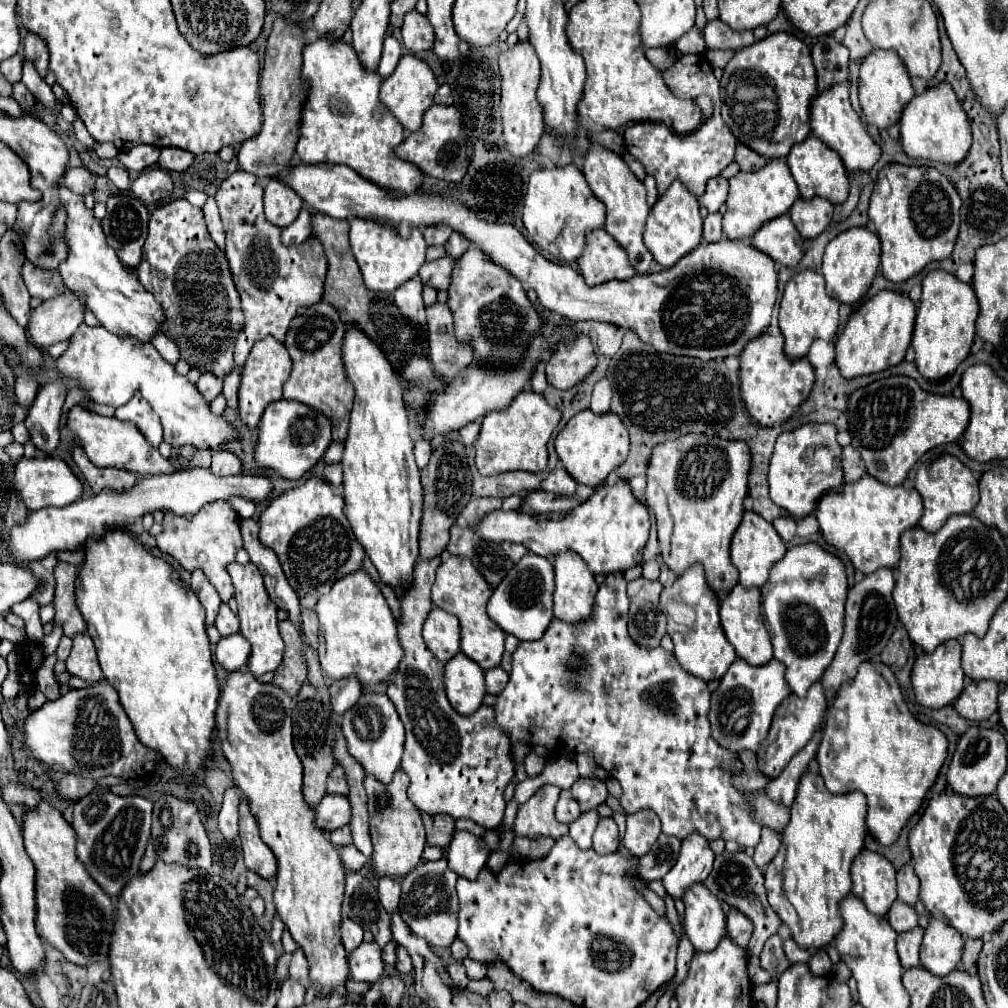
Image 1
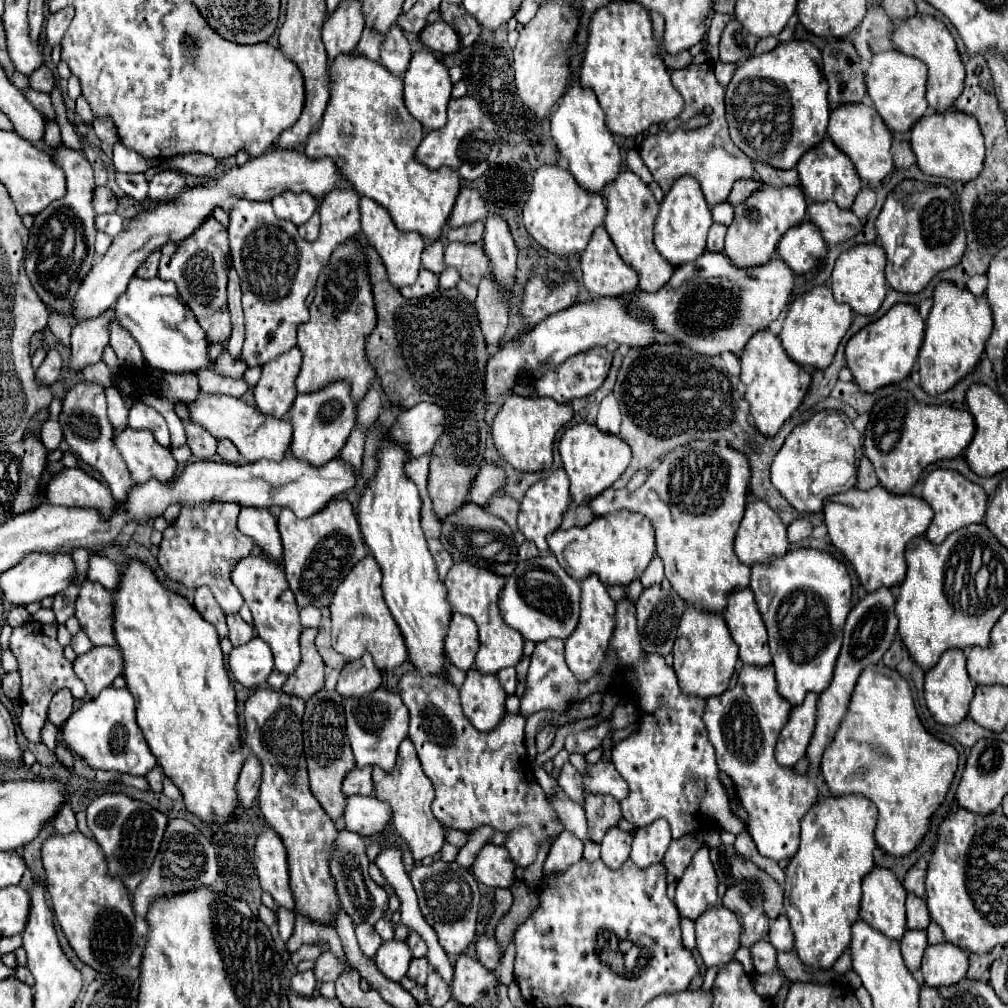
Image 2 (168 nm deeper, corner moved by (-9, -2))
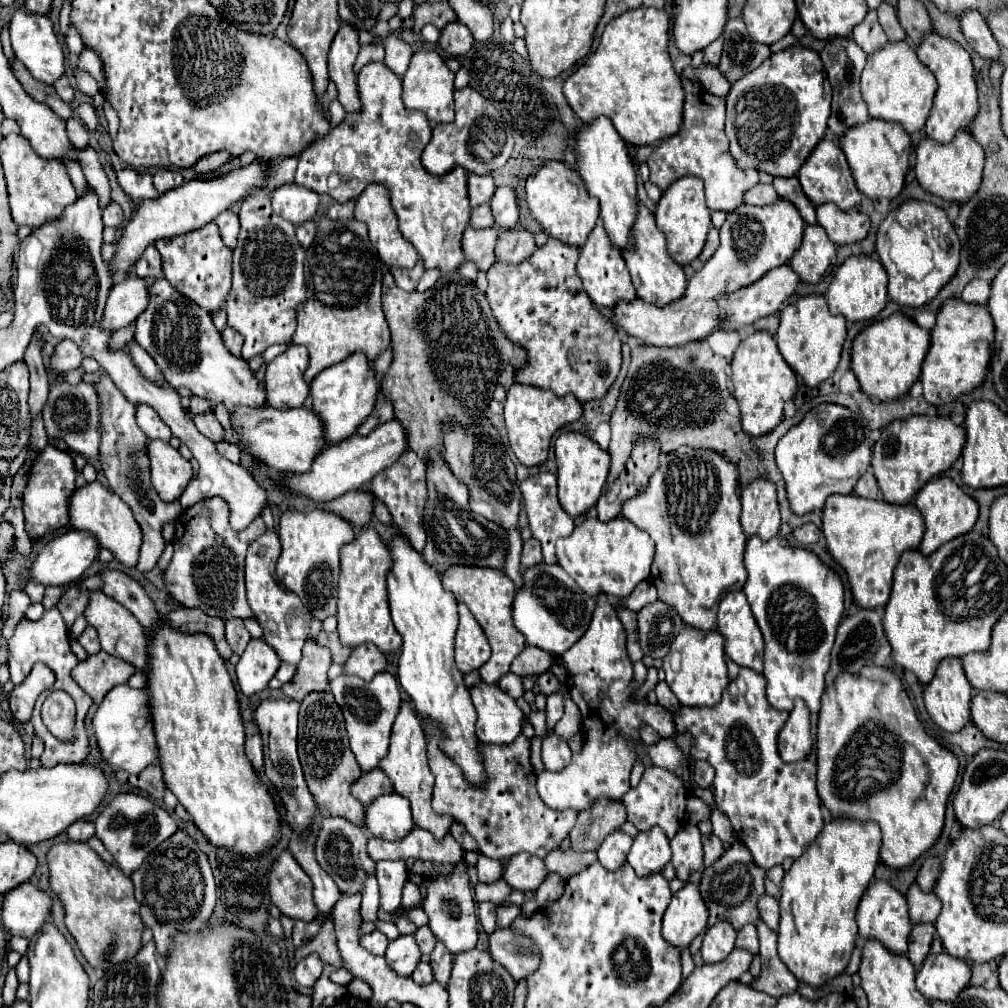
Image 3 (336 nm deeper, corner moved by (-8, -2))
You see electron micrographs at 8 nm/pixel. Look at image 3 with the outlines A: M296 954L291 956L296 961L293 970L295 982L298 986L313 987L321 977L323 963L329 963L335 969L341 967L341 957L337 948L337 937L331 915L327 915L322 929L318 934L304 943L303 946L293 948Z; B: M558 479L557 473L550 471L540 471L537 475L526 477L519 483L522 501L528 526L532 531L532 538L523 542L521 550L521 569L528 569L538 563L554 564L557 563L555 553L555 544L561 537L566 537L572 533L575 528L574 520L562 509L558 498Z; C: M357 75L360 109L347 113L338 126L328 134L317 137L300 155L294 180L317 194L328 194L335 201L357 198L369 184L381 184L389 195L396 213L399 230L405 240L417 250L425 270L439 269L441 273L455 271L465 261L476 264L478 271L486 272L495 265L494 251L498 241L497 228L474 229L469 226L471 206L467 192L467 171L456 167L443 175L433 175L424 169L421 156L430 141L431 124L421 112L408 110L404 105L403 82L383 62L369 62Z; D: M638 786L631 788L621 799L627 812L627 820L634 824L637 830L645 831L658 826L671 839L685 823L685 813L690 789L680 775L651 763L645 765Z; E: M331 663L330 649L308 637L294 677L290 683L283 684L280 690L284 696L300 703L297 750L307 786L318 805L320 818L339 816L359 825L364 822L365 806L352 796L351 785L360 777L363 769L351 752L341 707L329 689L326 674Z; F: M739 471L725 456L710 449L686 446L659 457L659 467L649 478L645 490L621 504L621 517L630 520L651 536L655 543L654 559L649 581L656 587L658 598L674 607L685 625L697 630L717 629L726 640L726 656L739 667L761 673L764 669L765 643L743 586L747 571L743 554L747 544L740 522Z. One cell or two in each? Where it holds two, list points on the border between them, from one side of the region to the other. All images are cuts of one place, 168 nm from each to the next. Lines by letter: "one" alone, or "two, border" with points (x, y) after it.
A: two, border (323, 962), (315, 954), (310, 954), (297, 963)
B: two, border (532, 537), (539, 541), (543, 562)
C: two, border (468, 225), (464, 229), (460, 240), (460, 247), (465, 260)
D: one
E: two, border (328, 689), (311, 691), (301, 703)
F: two, border (742, 589), (731, 589), (719, 600), (716, 615), (717, 628)

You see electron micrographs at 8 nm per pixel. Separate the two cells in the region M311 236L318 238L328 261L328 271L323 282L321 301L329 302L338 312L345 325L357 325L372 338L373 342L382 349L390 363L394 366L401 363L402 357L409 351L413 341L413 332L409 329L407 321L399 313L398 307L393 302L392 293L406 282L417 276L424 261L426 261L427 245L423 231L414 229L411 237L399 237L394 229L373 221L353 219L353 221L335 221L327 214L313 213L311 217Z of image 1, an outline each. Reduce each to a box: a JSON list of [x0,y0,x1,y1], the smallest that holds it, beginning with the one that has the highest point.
[[311,213,413,366],[349,219,427,295]]

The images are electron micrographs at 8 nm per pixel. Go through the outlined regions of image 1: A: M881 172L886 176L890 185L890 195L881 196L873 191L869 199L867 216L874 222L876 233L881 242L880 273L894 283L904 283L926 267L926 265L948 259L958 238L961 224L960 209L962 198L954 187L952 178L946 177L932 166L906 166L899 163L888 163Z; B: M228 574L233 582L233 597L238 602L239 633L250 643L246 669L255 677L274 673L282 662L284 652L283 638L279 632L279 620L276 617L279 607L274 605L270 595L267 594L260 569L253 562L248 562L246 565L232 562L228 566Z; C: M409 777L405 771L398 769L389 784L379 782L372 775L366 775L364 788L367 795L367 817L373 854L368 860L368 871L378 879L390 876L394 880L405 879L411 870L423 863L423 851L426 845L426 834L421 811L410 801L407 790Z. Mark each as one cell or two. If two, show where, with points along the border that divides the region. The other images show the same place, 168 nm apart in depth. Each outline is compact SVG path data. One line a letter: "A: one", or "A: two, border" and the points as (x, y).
A: one
B: one
C: one

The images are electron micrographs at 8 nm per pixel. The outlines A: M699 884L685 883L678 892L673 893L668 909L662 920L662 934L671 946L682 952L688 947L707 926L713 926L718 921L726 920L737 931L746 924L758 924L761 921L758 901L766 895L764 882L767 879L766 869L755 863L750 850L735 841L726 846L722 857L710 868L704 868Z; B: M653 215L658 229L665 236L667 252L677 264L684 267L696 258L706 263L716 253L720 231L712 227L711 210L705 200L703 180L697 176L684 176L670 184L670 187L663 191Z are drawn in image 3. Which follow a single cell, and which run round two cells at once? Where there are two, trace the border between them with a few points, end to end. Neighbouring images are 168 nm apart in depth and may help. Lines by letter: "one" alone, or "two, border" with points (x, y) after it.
A: two, border (699, 884), (698, 891), (705, 901), (709, 913), (708, 924)
B: two, border (711, 226), (707, 231), (699, 257)

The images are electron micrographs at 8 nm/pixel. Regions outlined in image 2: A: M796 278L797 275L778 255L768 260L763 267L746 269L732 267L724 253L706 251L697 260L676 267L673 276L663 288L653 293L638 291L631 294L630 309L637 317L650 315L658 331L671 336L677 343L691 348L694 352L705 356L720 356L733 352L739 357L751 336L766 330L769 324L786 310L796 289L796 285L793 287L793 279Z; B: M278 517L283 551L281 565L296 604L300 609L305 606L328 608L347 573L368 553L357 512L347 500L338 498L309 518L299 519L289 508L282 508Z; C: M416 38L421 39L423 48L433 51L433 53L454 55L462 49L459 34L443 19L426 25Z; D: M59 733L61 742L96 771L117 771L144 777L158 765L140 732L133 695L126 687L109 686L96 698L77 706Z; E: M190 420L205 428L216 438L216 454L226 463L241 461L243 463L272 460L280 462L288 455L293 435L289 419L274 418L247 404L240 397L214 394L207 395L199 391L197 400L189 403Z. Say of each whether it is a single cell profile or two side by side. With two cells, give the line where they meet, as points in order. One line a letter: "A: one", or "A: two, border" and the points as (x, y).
A: one
B: one
C: one
D: one
E: two, border (216, 441), (222, 438), (228, 439), (242, 459)

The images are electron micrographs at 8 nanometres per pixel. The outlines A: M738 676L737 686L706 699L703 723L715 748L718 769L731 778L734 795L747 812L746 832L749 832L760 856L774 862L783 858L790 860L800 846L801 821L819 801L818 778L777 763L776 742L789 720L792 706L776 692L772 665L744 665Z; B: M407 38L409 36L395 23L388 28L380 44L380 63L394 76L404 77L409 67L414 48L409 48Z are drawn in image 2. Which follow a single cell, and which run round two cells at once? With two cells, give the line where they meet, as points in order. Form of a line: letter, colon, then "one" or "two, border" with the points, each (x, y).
A: one
B: one

